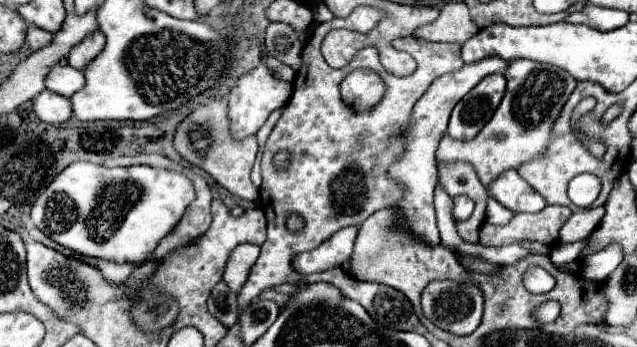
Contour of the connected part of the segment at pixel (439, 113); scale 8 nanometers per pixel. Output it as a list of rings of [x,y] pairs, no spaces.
[[[485,57],[481,61],[475,61],[471,65],[463,65],[463,69],[455,73],[441,75],[439,79],[433,81],[433,85],[427,89],[427,93],[417,101],[415,111],[413,111],[413,125],[409,125],[405,133],[405,155],[389,169],[391,177],[407,185],[403,201],[397,205],[401,213],[405,213],[405,221],[409,221],[409,229],[413,233],[421,233],[425,241],[429,243],[439,243],[439,229],[435,223],[435,209],[433,209],[433,191],[437,185],[437,161],[435,161],[435,151],[441,141],[441,137],[447,133],[447,123],[453,107],[457,101],[469,93],[483,77],[493,75],[493,73],[503,73],[507,69],[507,61],[501,57]]]

